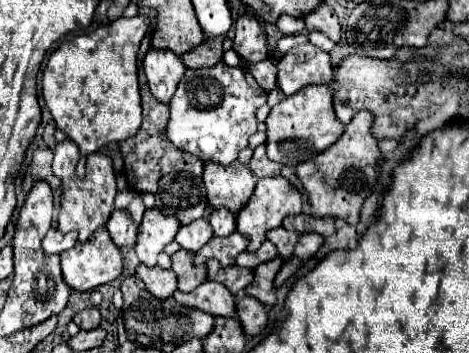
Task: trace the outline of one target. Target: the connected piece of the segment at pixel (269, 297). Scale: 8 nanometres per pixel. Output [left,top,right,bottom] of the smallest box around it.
[244,258,282,306]

